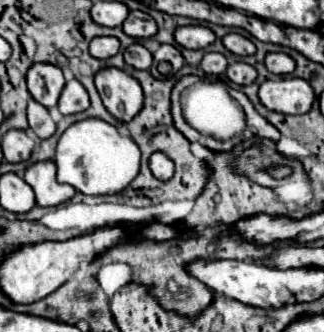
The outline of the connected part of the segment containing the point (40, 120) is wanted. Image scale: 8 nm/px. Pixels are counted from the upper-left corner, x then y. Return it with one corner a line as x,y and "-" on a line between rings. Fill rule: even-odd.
31,100
27,106
27,118
29,118
29,132
43,140
43,138
51,138
51,134
55,134
55,122
49,116
49,110
45,106
41,106
39,102

